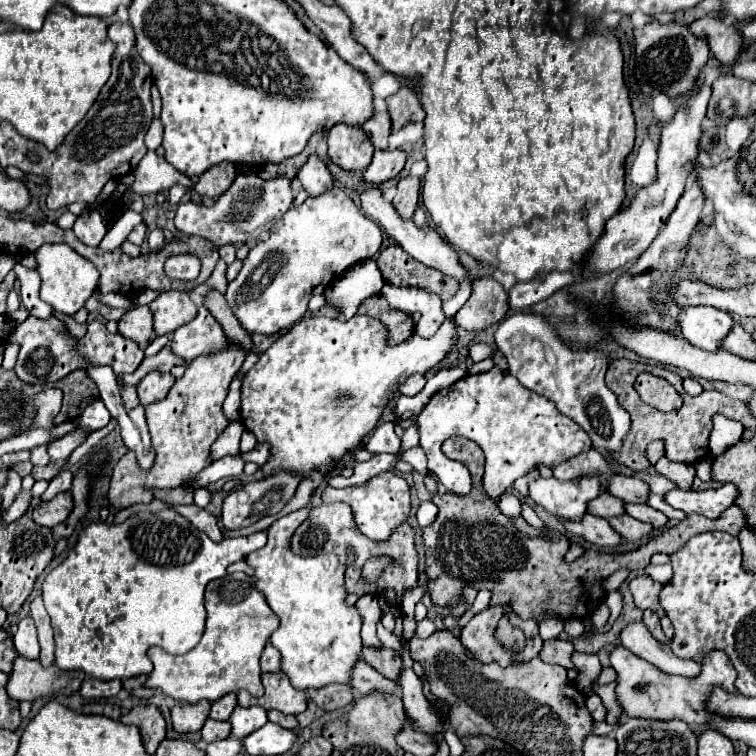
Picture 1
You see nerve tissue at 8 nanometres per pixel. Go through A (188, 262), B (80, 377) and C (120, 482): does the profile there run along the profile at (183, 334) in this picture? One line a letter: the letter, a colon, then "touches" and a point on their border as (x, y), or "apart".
A: apart
B: apart
C: touches (208, 355)

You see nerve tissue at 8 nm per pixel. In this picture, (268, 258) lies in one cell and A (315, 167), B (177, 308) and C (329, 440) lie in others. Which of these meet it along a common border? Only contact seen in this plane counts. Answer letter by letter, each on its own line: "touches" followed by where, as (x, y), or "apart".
A: touches (322, 193)
B: apart
C: touches (296, 322)

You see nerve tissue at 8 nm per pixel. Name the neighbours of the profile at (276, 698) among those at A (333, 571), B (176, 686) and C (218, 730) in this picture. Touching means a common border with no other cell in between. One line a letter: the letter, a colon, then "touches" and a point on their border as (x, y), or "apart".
A: touches (292, 684)
B: touches (253, 695)
C: apart

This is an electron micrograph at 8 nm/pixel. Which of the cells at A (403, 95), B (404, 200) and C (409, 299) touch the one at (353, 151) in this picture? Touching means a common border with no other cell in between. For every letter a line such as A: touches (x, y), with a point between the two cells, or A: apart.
A: apart
B: apart
C: apart

